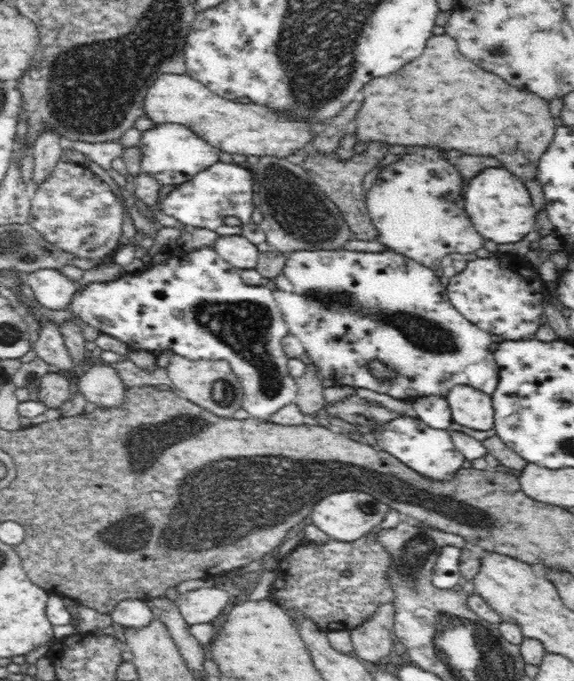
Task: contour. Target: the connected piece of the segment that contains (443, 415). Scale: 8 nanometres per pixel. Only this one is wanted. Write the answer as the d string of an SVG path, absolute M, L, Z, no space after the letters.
M438 395L419 396L410 401L417 418L430 428L446 430L452 426L452 413L446 397Z

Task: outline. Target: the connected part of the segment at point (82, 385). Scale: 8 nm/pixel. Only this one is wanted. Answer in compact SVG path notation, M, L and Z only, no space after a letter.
M96 363L77 380L78 391L96 407L110 409L124 402L126 386L112 365Z

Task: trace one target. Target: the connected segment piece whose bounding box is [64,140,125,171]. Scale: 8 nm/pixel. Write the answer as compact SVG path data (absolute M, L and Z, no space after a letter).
M81 140L65 141L64 148L82 153L86 159L95 162L106 171L112 169L113 161L116 158L122 158L125 150L118 140L95 143Z

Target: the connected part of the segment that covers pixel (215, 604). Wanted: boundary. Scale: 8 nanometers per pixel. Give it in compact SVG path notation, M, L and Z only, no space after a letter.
M216 587L191 590L176 599L179 611L189 627L213 622L228 602L228 592Z

